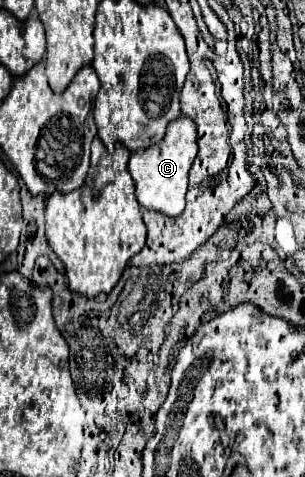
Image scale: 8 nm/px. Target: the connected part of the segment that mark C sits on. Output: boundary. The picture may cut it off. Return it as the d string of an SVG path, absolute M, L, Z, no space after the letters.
M180 116L178 120L170 122L166 136L162 138L162 142L146 148L146 150L136 150L130 156L128 162L128 170L134 178L136 184L136 198L140 202L140 206L148 208L148 210L156 210L162 212L166 216L178 216L184 210L184 196L186 196L186 188L188 188L188 170L198 154L198 130L192 118Z

